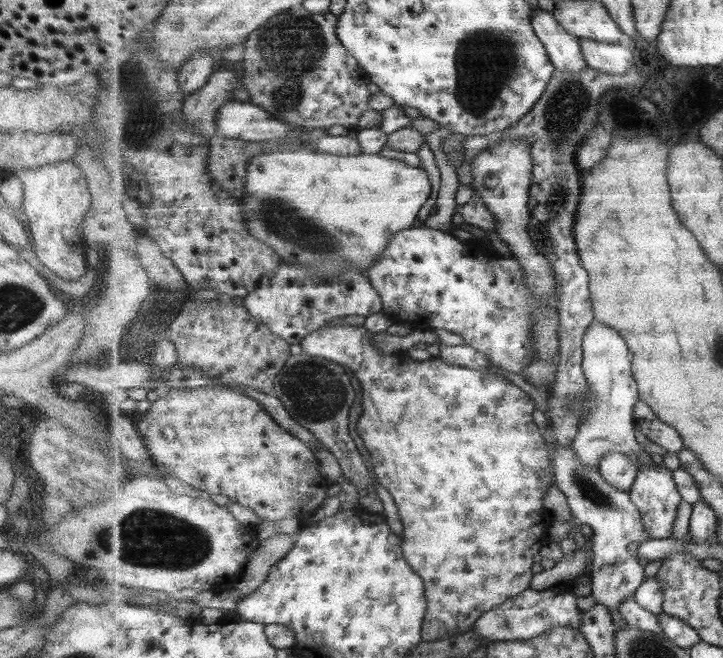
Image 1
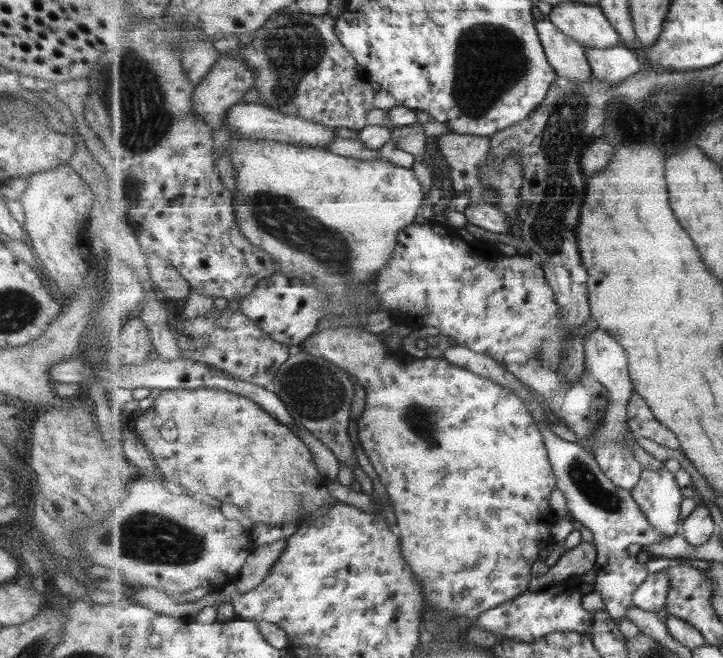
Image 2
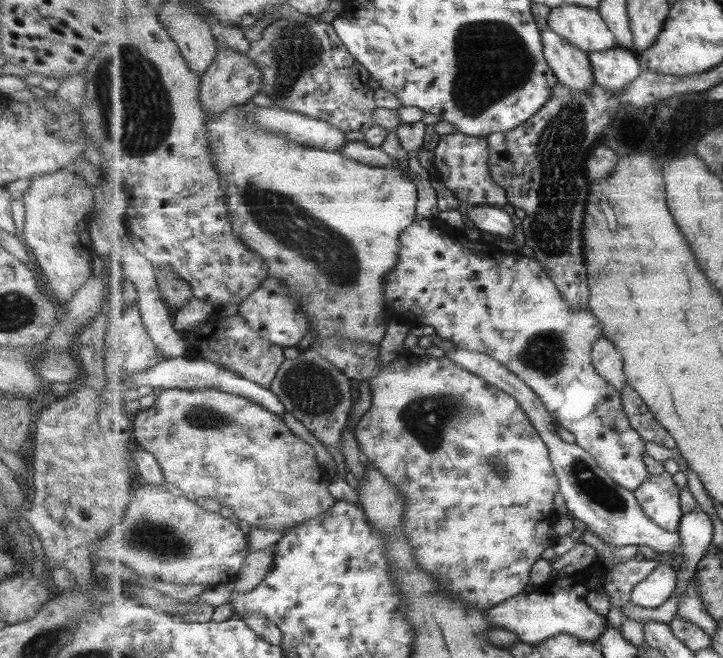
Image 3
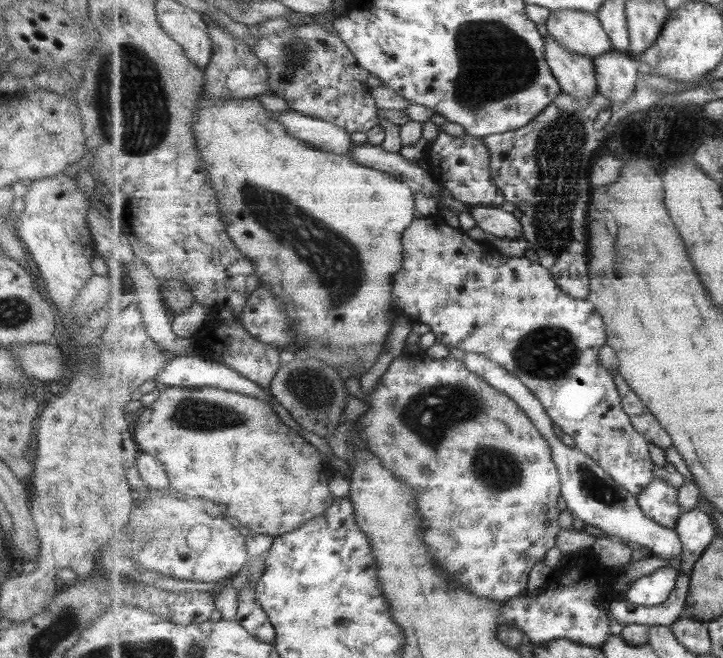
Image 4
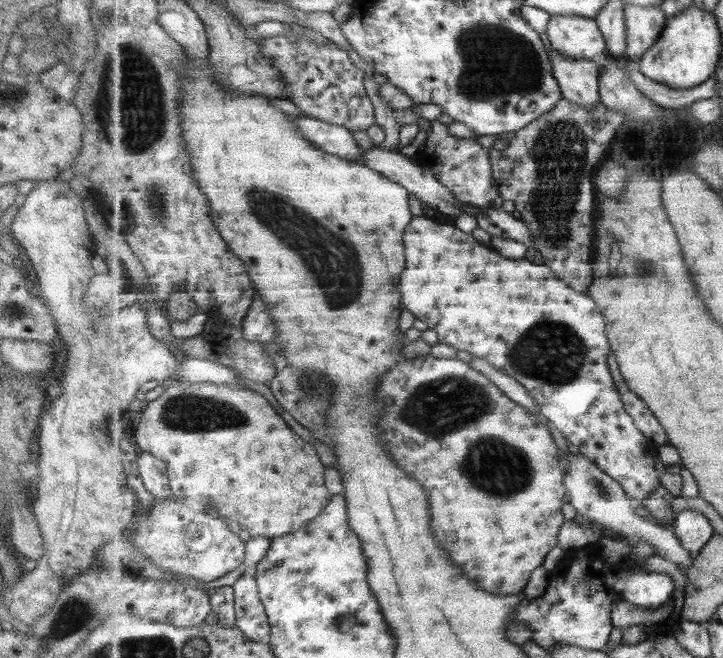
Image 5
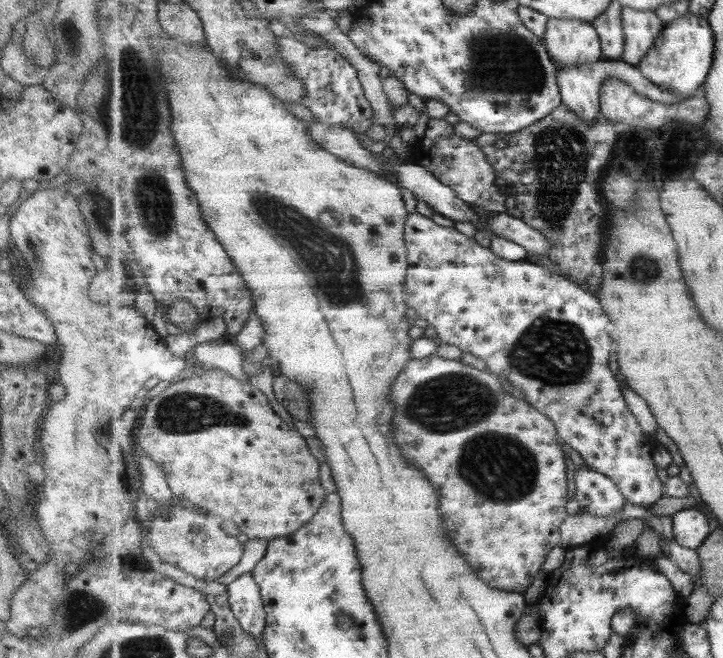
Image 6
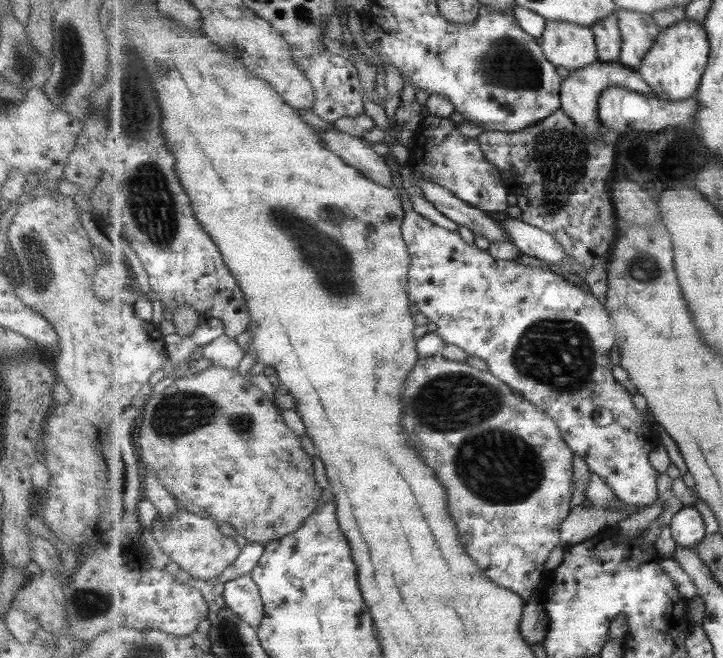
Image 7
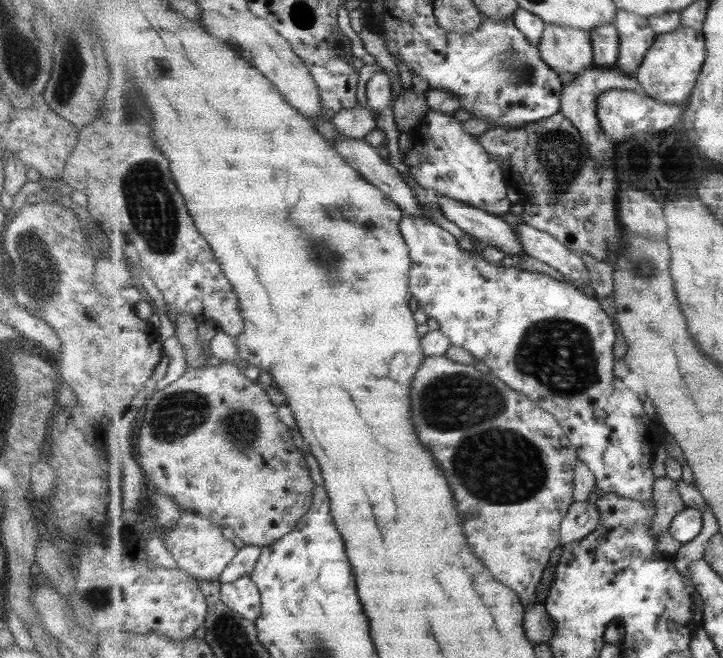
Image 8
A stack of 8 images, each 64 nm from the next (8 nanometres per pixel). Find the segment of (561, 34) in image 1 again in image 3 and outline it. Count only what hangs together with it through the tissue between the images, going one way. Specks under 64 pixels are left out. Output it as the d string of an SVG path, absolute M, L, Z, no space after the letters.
M549 24L542 31L544 54L558 81L575 90L592 92L596 84L590 53L555 33Z

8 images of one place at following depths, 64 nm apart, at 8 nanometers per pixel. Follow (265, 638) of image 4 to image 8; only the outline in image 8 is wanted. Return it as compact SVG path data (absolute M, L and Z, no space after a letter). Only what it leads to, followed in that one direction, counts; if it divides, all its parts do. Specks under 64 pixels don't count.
M251 576L235 582L222 583L221 590L223 602L243 618L256 622L261 616L262 594Z

